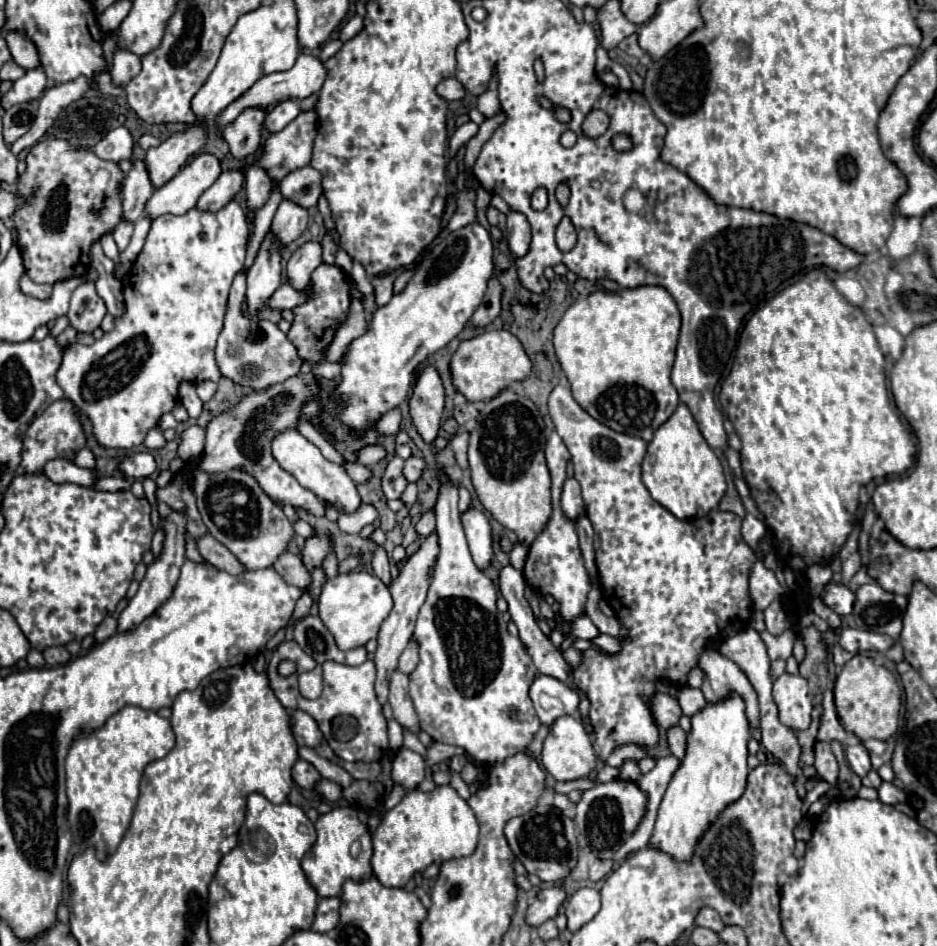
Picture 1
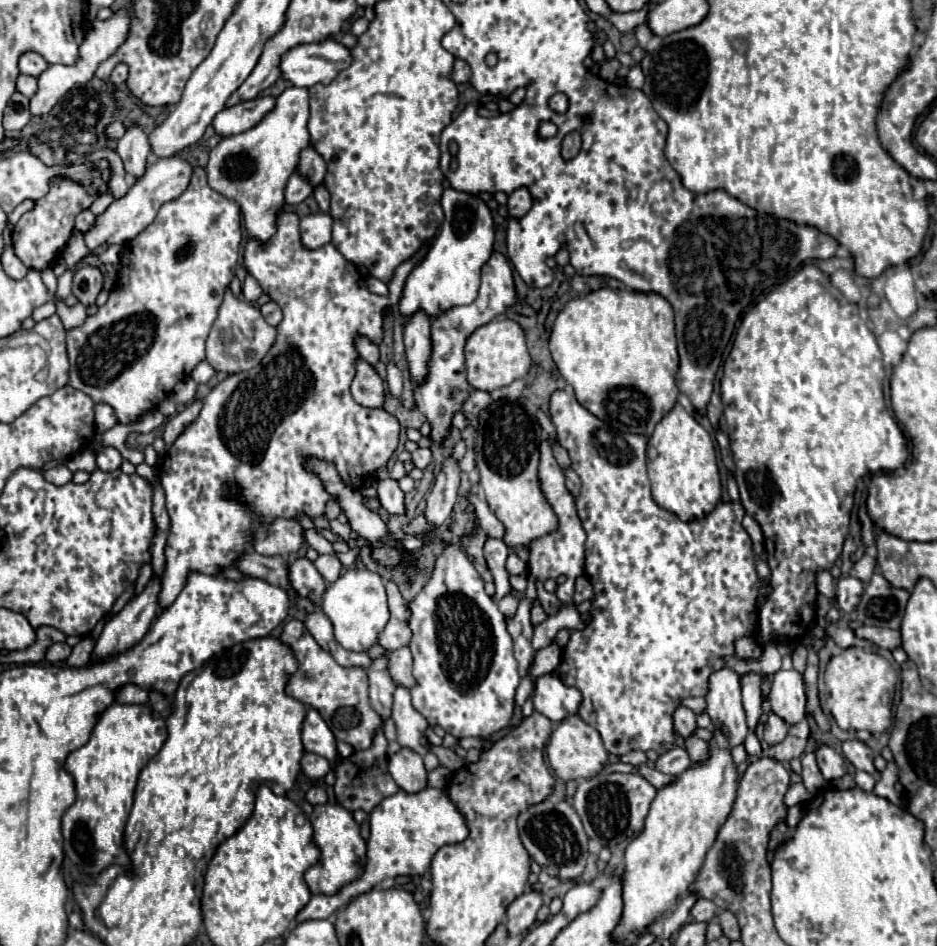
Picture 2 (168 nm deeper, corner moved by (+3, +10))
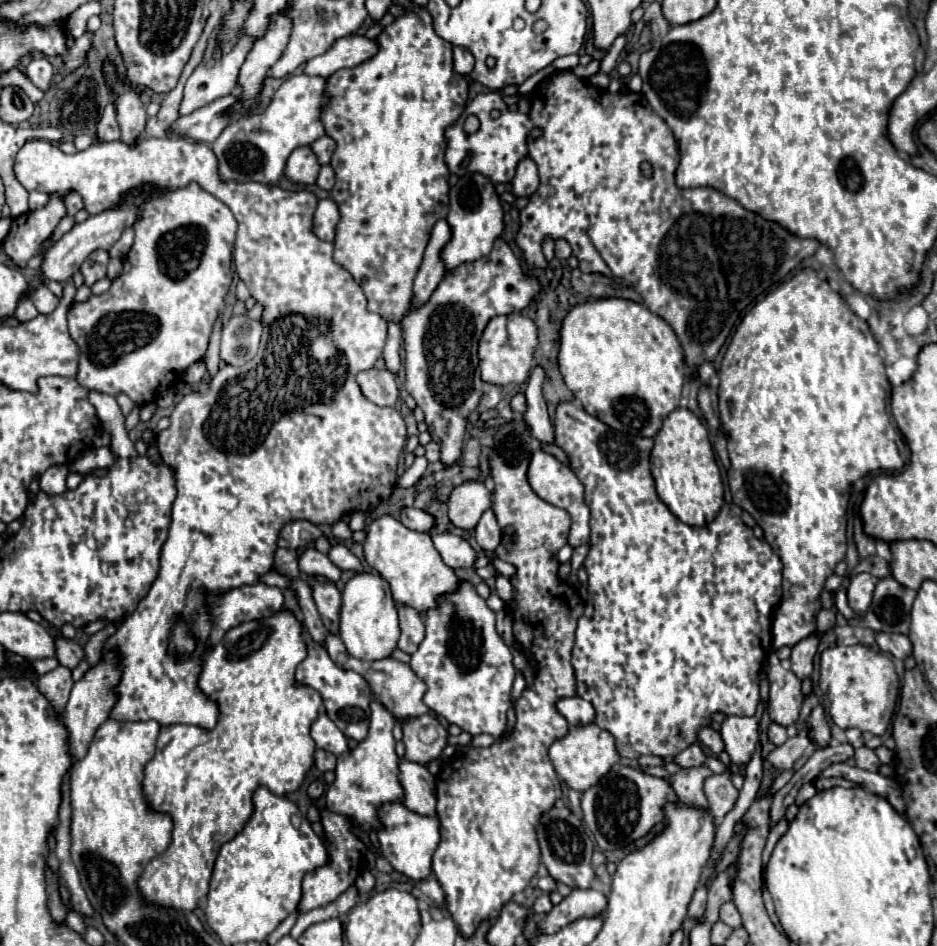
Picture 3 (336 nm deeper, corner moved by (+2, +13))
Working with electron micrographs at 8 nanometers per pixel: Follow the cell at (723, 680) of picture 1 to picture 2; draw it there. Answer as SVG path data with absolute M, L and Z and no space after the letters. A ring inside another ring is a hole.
M729 667L713 671L709 677L709 691L705 701L713 725L725 729L729 743L743 743L747 735L747 721L741 701L741 677Z

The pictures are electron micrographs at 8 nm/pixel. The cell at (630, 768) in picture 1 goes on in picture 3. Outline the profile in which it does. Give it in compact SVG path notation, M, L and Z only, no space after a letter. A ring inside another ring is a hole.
M706 766L684 768L682 772L670 776L670 784L672 784L676 796L680 798L680 802L688 804L690 808L708 810L708 800L702 792L702 782L704 782L704 778L708 778L711 774L713 772L708 770Z

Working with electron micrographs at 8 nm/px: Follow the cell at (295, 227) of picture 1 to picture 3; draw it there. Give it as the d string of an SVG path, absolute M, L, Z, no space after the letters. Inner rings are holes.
M310 146L296 148L286 162L286 176L300 184L314 184L320 172L320 164Z

